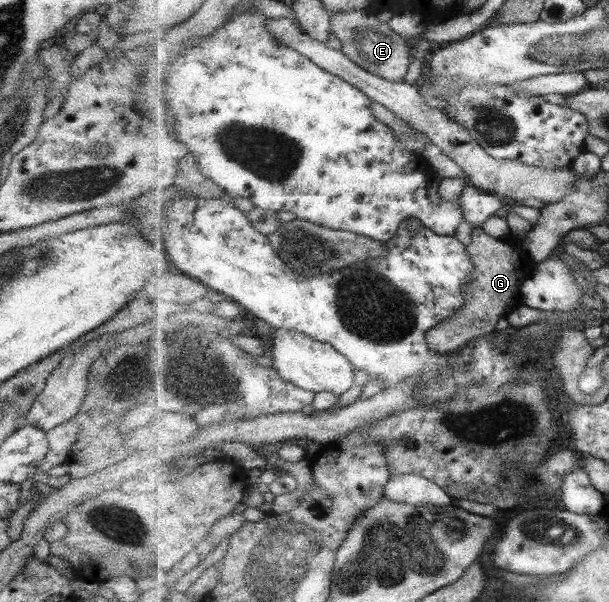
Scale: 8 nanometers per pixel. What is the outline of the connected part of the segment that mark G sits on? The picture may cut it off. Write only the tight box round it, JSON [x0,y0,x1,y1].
[427,227,538,353]

